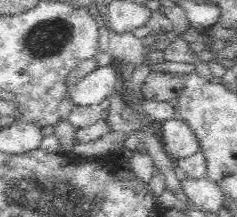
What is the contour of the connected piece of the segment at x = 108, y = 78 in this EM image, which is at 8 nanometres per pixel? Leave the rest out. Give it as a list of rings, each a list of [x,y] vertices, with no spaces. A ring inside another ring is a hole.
[[[113,64],[98,66],[91,74],[68,85],[69,101],[74,106],[99,105],[116,87],[120,87],[118,68]]]

